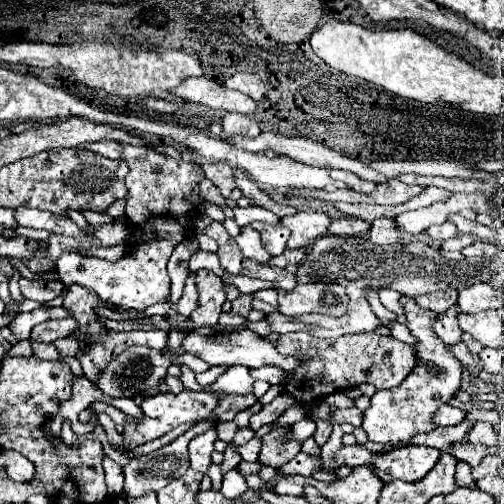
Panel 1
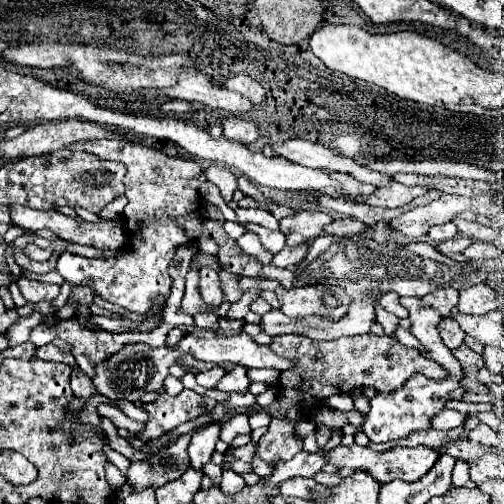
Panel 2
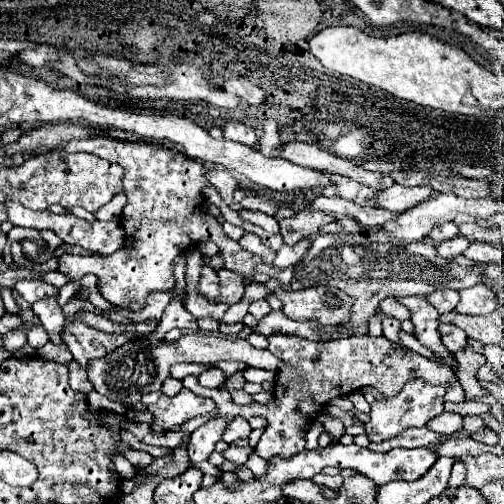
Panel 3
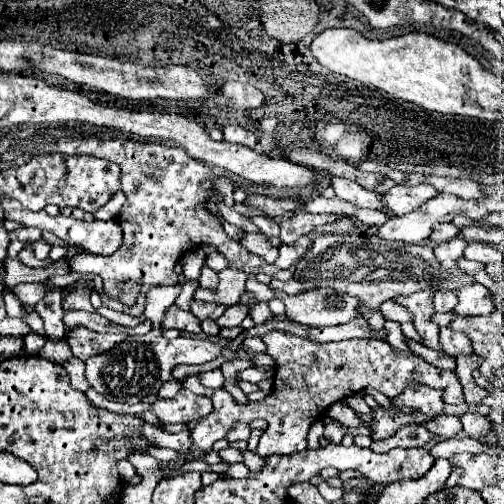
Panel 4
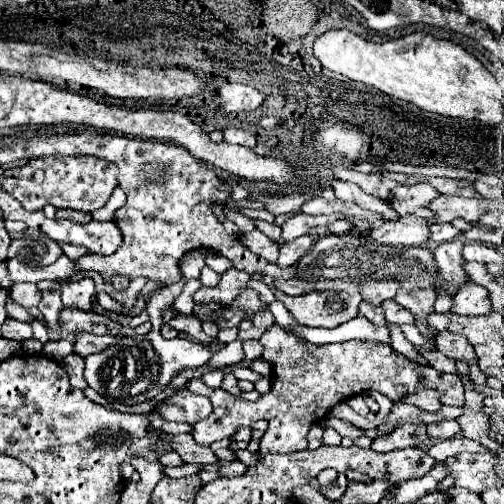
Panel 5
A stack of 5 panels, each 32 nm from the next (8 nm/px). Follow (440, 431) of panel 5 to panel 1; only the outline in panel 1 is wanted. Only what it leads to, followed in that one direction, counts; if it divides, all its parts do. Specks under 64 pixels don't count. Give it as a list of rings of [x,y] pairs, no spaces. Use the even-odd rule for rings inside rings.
[[[444,404],[444,406],[440,406],[440,412],[436,412],[436,416],[434,416],[434,424],[436,424],[438,428],[456,426],[456,424],[460,424],[460,422],[464,420],[464,416],[466,416],[466,414],[464,414],[462,410]]]

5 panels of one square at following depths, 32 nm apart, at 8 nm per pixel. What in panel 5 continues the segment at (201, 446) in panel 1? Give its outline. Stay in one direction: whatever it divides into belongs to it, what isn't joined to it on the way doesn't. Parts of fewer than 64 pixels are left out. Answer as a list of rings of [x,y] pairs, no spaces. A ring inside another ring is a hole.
[[[270,326],[260,338],[264,346],[262,358],[272,364],[272,388],[268,394],[260,396],[256,402],[246,402],[222,388],[208,388],[202,380],[192,380],[186,388],[194,394],[208,396],[214,412],[208,420],[194,426],[194,440],[202,446],[210,446],[214,440],[230,438],[240,430],[240,426],[250,426],[256,420],[266,420],[270,426],[262,436],[260,454],[290,454],[306,448],[306,438],[310,424],[320,422],[336,404],[364,392],[374,390],[388,396],[392,402],[402,400],[408,394],[418,394],[420,390],[436,390],[444,406],[464,406],[464,386],[454,374],[440,374],[432,366],[408,364],[404,356],[394,352],[386,344],[372,342],[340,342],[340,344],[304,344],[296,336],[284,332],[280,326]]]

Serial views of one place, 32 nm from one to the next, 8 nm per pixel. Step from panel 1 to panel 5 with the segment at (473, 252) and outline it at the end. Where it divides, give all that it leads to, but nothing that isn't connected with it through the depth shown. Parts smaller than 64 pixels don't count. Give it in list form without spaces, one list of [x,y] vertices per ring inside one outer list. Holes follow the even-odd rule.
[[[468,242],[462,250],[462,256],[466,262],[474,260],[480,264],[492,264],[492,262],[500,262],[500,252],[488,244],[476,244],[476,242]]]

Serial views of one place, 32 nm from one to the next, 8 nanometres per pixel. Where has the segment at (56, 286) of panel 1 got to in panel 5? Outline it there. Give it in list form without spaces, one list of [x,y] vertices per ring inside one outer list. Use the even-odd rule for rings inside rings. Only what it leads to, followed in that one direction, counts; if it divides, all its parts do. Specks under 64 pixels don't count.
[[[14,284],[14,286],[10,288],[10,298],[12,298],[18,306],[22,306],[22,308],[28,310],[28,308],[38,306],[42,294],[40,294],[40,290],[36,288],[36,284]]]

